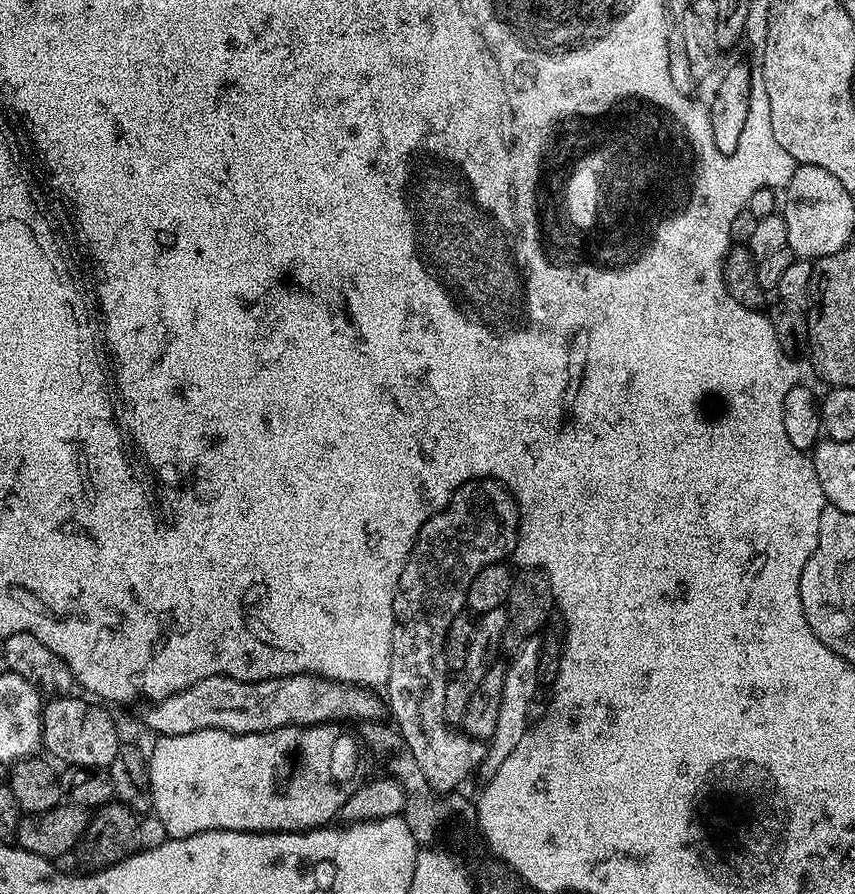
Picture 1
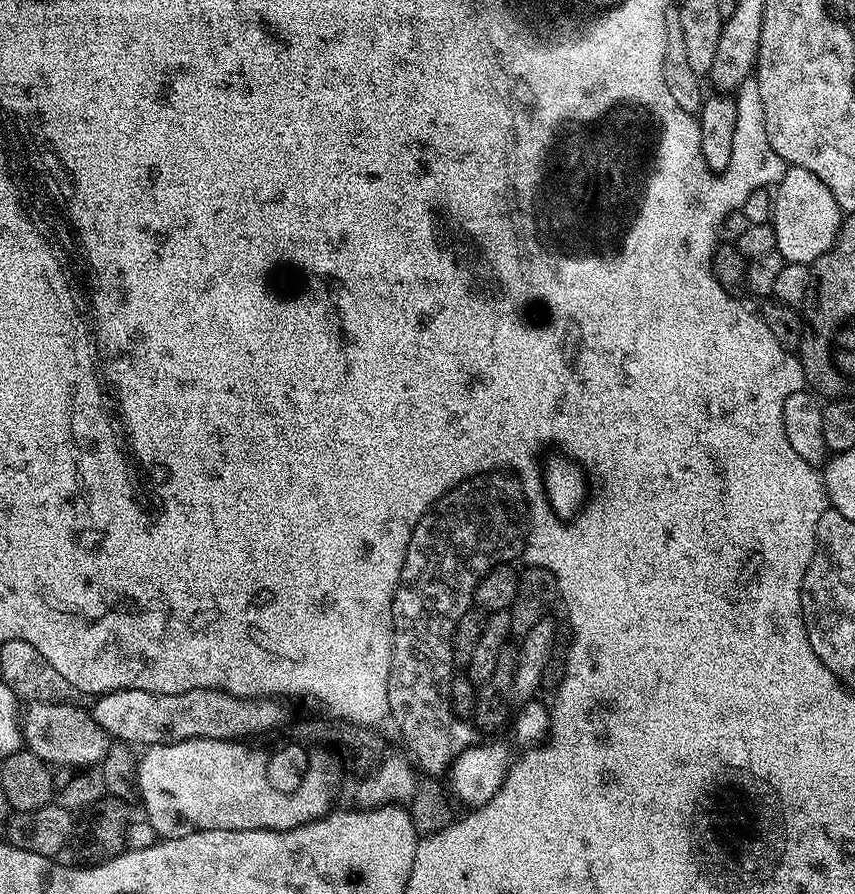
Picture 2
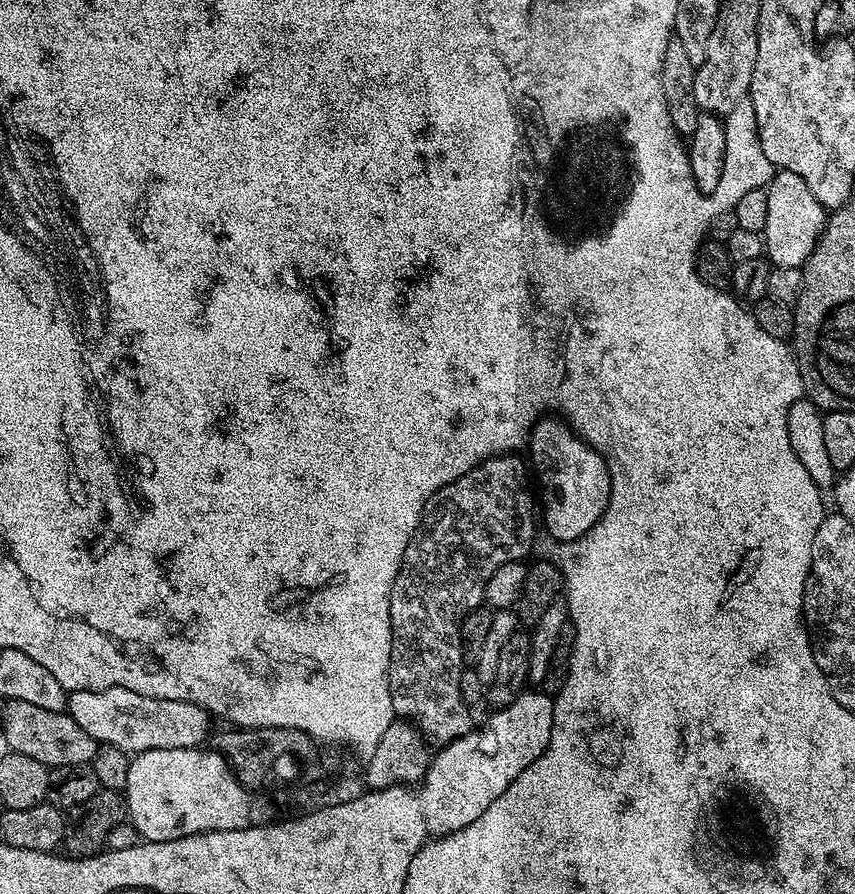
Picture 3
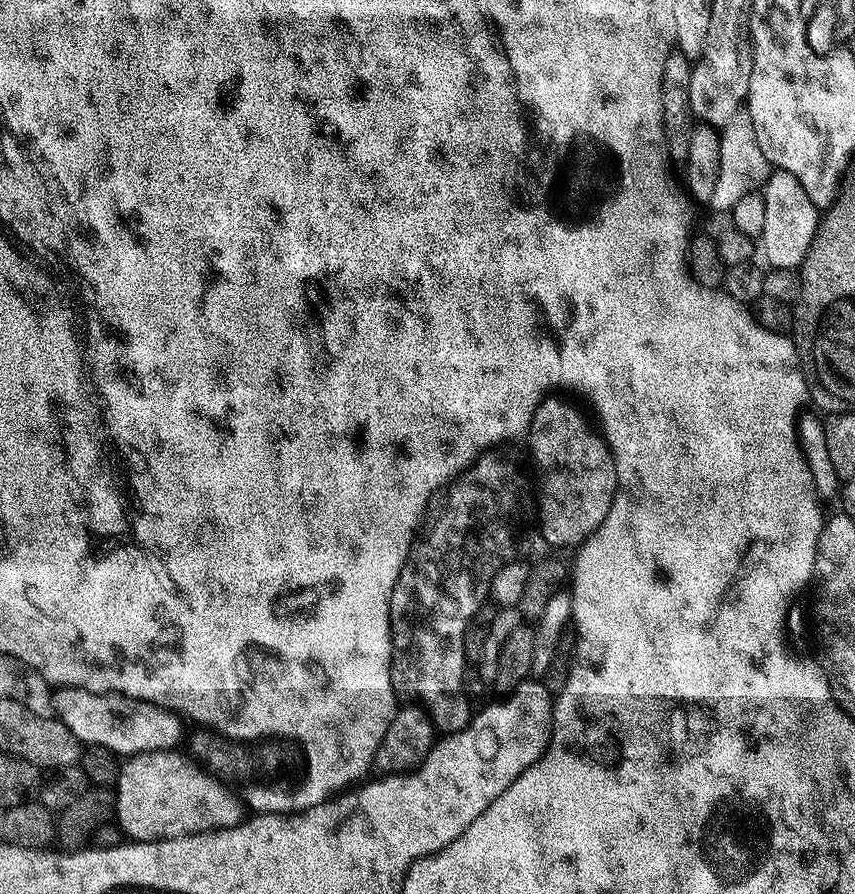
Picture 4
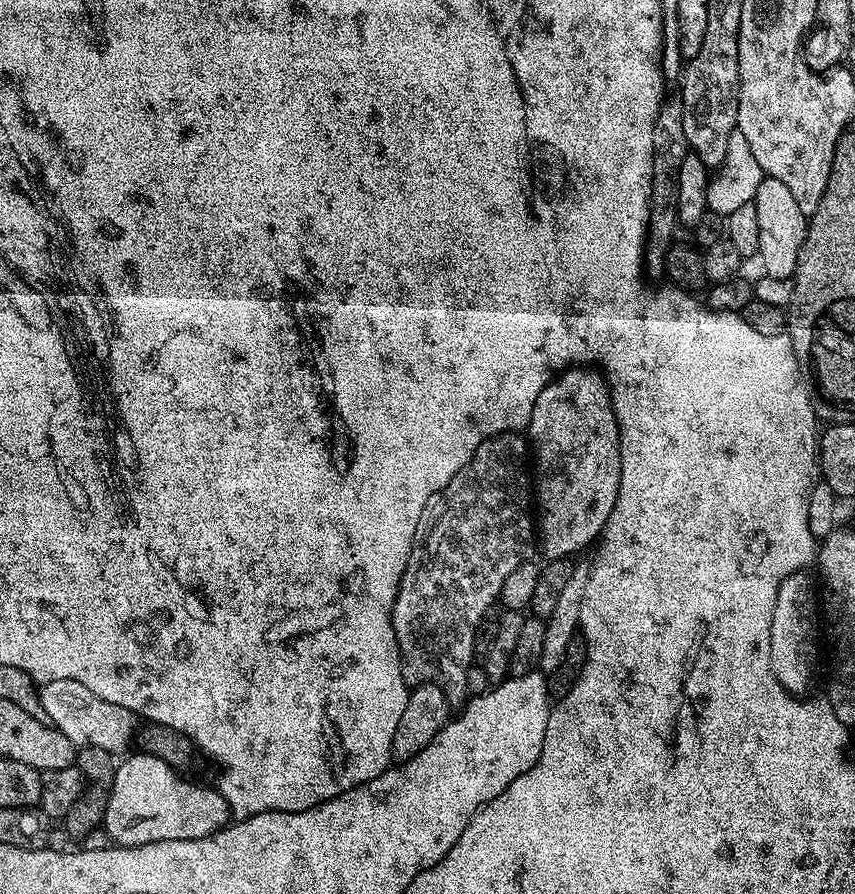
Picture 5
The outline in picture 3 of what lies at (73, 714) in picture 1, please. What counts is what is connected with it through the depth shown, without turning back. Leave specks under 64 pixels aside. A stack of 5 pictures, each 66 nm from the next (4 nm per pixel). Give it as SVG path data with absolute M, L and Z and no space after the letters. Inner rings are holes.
M9 700L3 705L4 708L4 740L8 743L7 747L11 751L18 754L26 754L26 758L38 758L38 762L48 765L49 769L64 768L60 770L71 770L78 764L91 765L96 758L98 742L94 738L90 738L90 734L86 734L86 730L82 730L82 726L78 726L78 722L74 722L74 718L68 715L67 711L55 712L54 710L42 710L42 706L30 706L30 702L18 702L17 700Z

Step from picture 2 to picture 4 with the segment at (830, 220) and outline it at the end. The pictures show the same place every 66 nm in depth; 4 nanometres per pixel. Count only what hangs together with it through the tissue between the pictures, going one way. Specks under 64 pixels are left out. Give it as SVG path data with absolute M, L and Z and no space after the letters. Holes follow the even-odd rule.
M773 171L762 189L762 202L766 206L766 223L762 225L759 243L764 243L764 256L772 268L799 269L816 237L822 219L816 204L810 202L806 190L794 174Z

